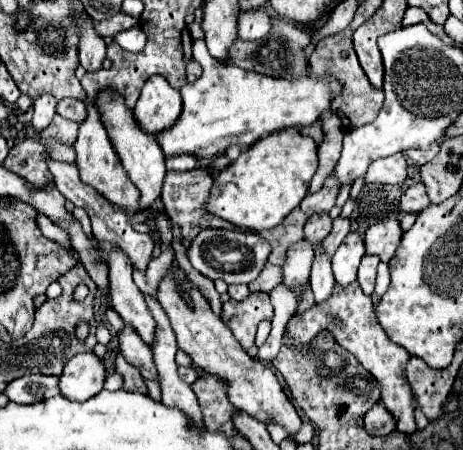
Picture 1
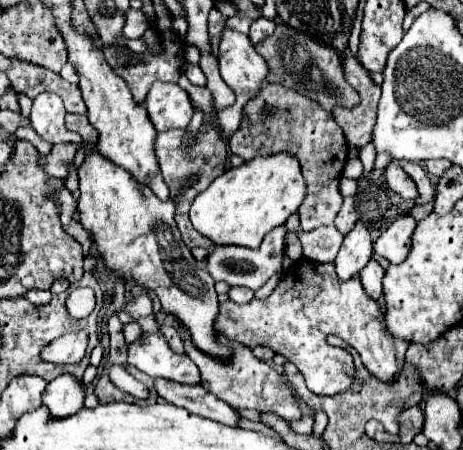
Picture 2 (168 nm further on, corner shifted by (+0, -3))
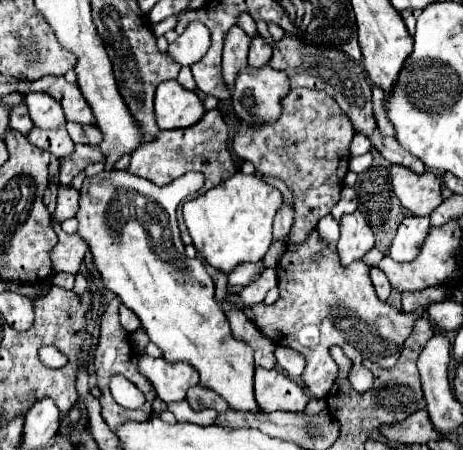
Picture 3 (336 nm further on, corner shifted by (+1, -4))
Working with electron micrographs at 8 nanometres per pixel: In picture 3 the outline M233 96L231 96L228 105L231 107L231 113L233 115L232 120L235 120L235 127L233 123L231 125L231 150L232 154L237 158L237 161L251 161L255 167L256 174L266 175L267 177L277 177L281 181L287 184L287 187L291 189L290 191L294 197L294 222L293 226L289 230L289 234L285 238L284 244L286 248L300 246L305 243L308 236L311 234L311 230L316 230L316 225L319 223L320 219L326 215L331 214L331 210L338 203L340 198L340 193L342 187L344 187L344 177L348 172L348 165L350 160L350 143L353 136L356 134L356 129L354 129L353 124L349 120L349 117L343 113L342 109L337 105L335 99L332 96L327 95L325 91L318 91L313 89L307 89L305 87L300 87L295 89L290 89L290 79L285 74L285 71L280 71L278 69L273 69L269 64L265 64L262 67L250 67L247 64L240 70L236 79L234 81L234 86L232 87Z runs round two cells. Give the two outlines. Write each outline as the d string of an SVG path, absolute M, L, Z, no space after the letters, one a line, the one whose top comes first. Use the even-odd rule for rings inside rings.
M247 64L240 70L234 81L232 87L233 96L231 96L228 105L231 107L231 113L233 116L243 118L244 122L248 122L249 125L257 125L259 122L275 122L281 114L281 98L285 97L290 91L290 79L285 74L285 71L273 69L269 64L265 64L262 67L250 67Z
M300 87L290 89L289 93L280 100L281 114L275 122L259 122L249 125L243 118L233 116L235 127L231 125L231 150L237 161L251 161L256 174L267 177L277 177L287 184L294 197L294 222L285 238L286 248L300 246L305 243L311 230L316 230L320 219L331 214L331 210L338 203L344 177L348 172L350 160L350 143L356 134L349 117L343 113L332 96L325 91L318 91Z

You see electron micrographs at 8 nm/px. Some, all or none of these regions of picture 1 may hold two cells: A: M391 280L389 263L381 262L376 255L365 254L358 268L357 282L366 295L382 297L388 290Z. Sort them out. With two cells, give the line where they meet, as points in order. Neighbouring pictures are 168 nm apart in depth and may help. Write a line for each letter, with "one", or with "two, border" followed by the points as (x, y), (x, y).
A: two, border (381, 262), (376, 267), (373, 292)

